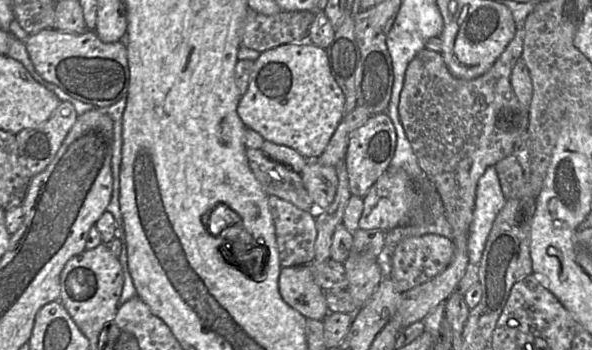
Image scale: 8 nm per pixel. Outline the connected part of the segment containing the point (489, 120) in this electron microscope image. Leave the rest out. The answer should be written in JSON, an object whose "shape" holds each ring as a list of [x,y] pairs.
{"shape":[[[524,28],[517,29],[515,37],[488,72],[473,80],[454,77],[447,68],[442,55],[430,50],[422,50],[408,65],[399,103],[399,117],[420,168],[438,191],[448,222],[452,227],[454,256],[447,268],[433,279],[401,294],[394,316],[399,316],[401,330],[424,318],[439,304],[457,290],[457,286],[469,264],[468,237],[473,220],[476,188],[485,171],[513,151],[516,140],[529,125],[529,109],[518,101],[511,85],[512,70],[522,57]]]}

